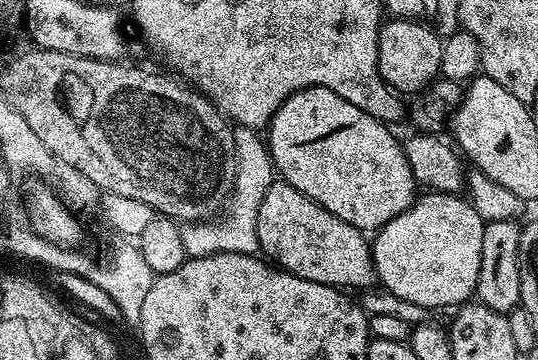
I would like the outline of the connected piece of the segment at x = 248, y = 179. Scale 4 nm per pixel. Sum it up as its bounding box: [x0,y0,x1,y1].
[182,126,276,259]

